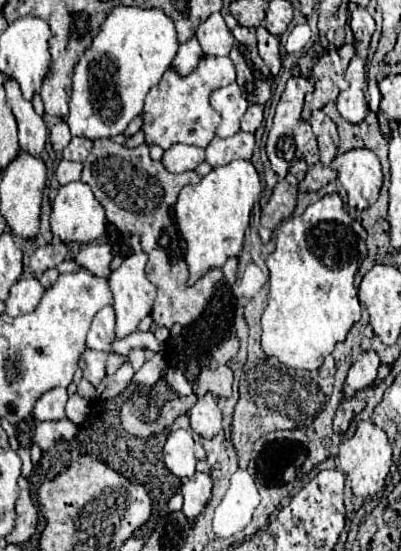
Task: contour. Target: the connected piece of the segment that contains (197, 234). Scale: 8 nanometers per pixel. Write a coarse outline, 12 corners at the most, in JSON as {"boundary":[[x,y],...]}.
{"boundary":[[246,159],[180,191],[194,283],[238,257],[262,183]]}

